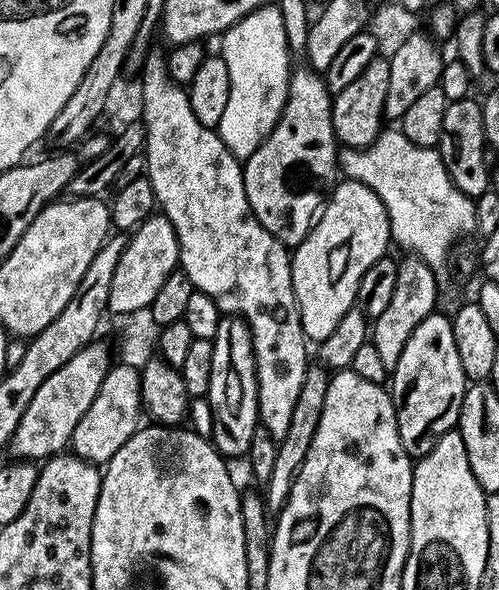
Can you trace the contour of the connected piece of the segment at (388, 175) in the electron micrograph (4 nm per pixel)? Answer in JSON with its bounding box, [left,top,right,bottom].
[338,128,478,274]

